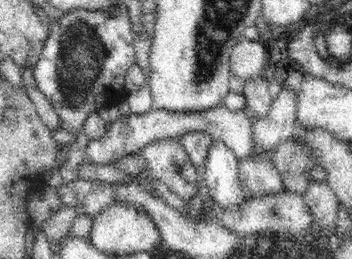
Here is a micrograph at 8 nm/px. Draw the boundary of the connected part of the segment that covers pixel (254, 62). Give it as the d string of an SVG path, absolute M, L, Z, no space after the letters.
M241 39L231 50L229 66L231 67L231 74L244 81L263 74L268 51L267 44L262 40Z

